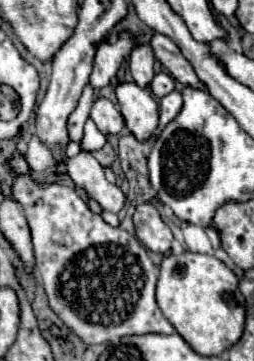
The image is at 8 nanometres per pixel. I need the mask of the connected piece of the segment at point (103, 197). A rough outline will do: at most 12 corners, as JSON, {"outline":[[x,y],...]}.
{"outline":[[91,152],[69,158],[69,178],[87,190],[103,210],[117,214],[125,206],[119,186],[105,180]]}

